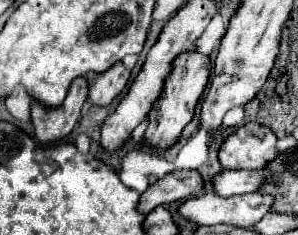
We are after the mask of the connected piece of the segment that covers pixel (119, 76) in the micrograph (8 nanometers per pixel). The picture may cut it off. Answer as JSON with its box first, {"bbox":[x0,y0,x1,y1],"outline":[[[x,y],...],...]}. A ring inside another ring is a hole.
{"bbox":[86,63,130,107],"outline":[[[116,63],[112,69],[108,69],[106,73],[88,73],[86,75],[88,79],[88,87],[90,87],[90,93],[88,93],[88,101],[92,105],[100,105],[100,107],[106,107],[110,105],[120,93],[122,89],[128,85],[128,79],[130,79],[130,71],[122,65],[122,63]]]}

